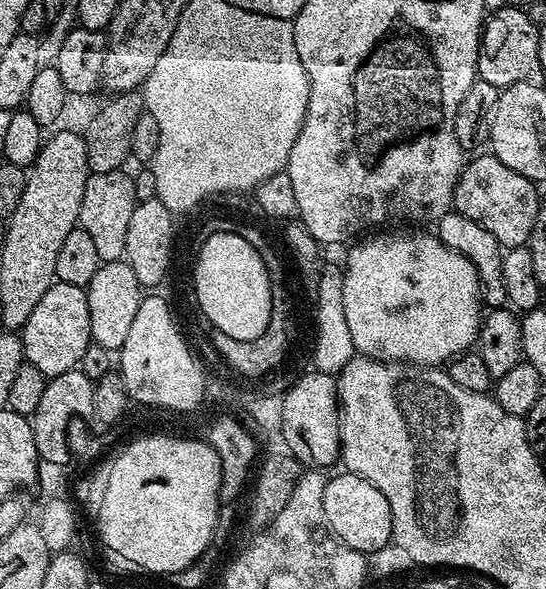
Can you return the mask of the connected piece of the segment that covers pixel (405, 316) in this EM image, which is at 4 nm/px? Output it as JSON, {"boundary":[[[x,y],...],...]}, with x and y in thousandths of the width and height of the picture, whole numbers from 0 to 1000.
{"boundary":[[[690,396],[683,402],[681,413],[672,413],[670,418],[656,421],[654,426],[634,428],[632,436],[636,438],[636,447],[628,453],[628,503],[632,504],[632,552],[639,552],[639,572],[647,572],[647,586],[650,587],[652,598],[659,604],[670,606],[674,610],[700,610],[703,613],[714,613],[718,616],[756,616],[769,623],[795,623],[799,620],[817,618],[821,613],[833,608],[835,603],[846,603],[850,599],[861,598],[864,594],[866,584],[872,581],[877,565],[877,550],[881,547],[881,482],[874,463],[866,457],[866,450],[855,438],[844,430],[837,430],[830,423],[822,423],[799,402],[795,397],[789,399],[701,399],[701,396]]]}

